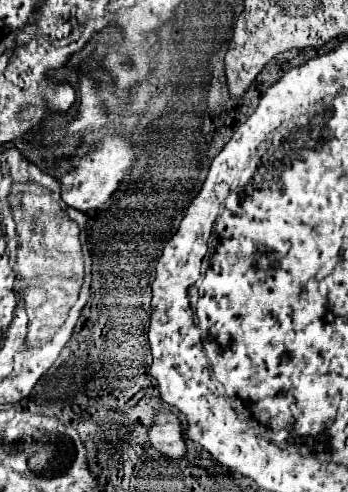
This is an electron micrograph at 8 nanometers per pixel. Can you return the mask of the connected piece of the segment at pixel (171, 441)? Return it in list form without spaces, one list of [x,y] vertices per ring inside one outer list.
[[[157,412],[155,424],[149,430],[149,442],[153,448],[169,458],[183,458],[187,454],[183,424],[173,412]]]

